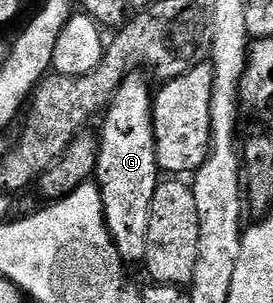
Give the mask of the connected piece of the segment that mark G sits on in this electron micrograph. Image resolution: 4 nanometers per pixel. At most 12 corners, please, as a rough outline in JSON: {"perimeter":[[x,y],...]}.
{"perimeter":[[127,72],[94,176],[122,259],[146,257],[160,180],[152,88]]}

